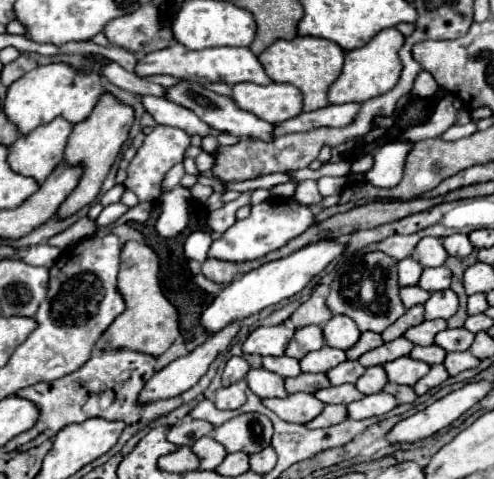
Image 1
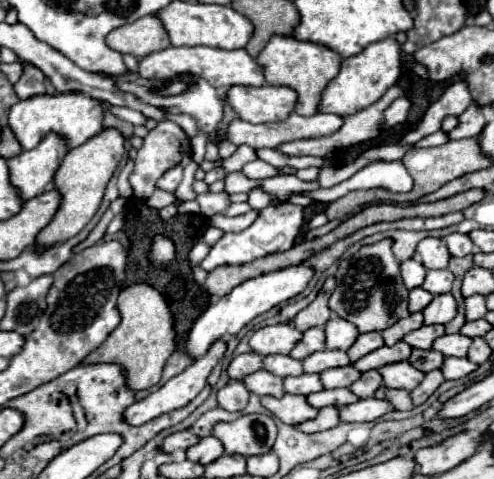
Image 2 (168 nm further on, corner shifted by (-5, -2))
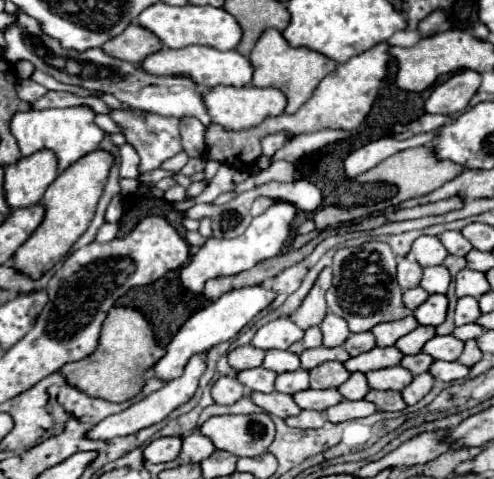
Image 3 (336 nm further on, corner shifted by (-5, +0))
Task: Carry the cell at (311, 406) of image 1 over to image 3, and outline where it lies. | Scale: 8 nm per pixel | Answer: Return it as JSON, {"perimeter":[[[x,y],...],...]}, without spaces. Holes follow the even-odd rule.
{"perimeter":[[[272,391],[272,393],[252,393],[250,399],[258,407],[262,407],[268,415],[276,415],[276,417],[282,417],[282,419],[300,413],[300,407],[294,403],[292,395],[286,395],[286,393],[278,393],[278,391]]]}

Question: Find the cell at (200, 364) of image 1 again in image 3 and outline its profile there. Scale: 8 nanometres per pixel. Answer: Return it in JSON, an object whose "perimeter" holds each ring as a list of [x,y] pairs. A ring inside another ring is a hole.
{"perimeter":[[[204,355],[192,357],[192,359],[186,363],[184,373],[182,373],[178,379],[166,381],[158,391],[150,393],[150,395],[144,397],[142,401],[130,405],[128,409],[124,409],[124,411],[120,411],[120,413],[116,413],[116,415],[110,415],[110,417],[102,419],[98,425],[94,425],[94,427],[86,433],[86,437],[88,437],[88,439],[114,439],[114,437],[134,435],[134,433],[138,433],[138,431],[144,429],[144,427],[150,427],[150,425],[156,425],[156,423],[164,421],[174,409],[178,409],[180,405],[184,405],[184,403],[196,393],[196,389],[198,389],[198,379],[200,379],[200,375],[204,373],[204,369],[206,369],[206,359],[204,359]]]}

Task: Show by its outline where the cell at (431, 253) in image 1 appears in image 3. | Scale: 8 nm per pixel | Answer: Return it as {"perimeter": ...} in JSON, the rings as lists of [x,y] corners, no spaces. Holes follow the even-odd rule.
{"perimeter":[[[424,235],[424,237],[418,237],[412,243],[412,255],[422,267],[430,267],[430,265],[442,265],[442,261],[448,255],[448,251],[440,243],[438,237]]]}

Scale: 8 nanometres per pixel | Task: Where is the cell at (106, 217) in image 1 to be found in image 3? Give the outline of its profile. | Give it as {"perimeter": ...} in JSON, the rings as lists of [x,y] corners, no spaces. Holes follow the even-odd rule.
{"perimeter":[[[104,223],[96,235],[96,241],[98,243],[106,243],[106,241],[112,241],[118,233],[118,225],[116,223]]]}

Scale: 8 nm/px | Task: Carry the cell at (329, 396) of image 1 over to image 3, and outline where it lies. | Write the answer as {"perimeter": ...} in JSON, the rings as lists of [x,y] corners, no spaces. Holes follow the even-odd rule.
{"perimeter":[[[306,389],[306,391],[294,393],[292,397],[300,409],[316,409],[316,411],[324,411],[342,401],[342,397],[336,389],[322,389],[322,391]]]}

